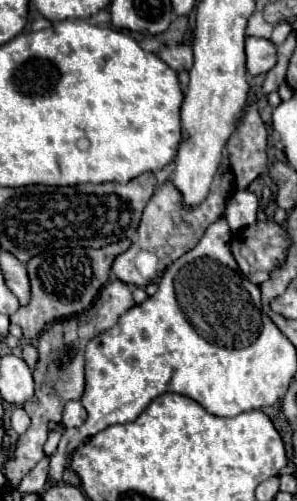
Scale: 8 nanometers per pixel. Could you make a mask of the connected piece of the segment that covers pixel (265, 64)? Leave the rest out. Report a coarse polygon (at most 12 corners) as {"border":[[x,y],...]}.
{"border":[[246,38],[246,68],[252,76],[276,64],[276,46]]}

